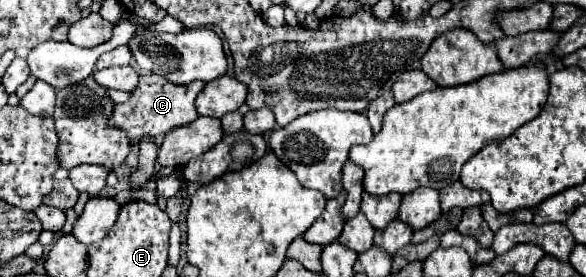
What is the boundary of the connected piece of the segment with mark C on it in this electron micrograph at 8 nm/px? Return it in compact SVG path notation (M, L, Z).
M142 74L138 86L130 92L130 98L124 104L114 104L108 126L122 128L128 134L130 144L138 144L144 136L164 136L166 132L186 126L198 118L194 100L204 88L204 82L192 82L190 86L174 86L158 74Z

